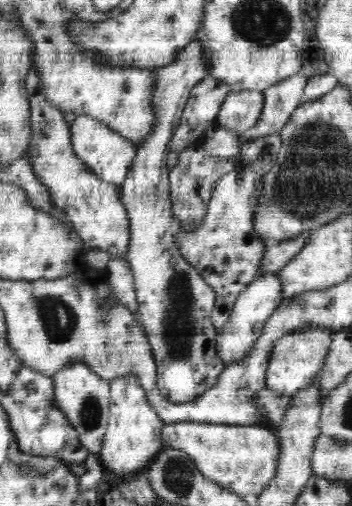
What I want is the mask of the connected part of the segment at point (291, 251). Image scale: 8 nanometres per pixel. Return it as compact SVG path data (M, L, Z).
M305 231L295 238L275 244L267 244L265 252L261 256L258 276L263 273L279 272L293 256L299 254L299 251L305 246L305 242L309 240L309 235L309 231Z

